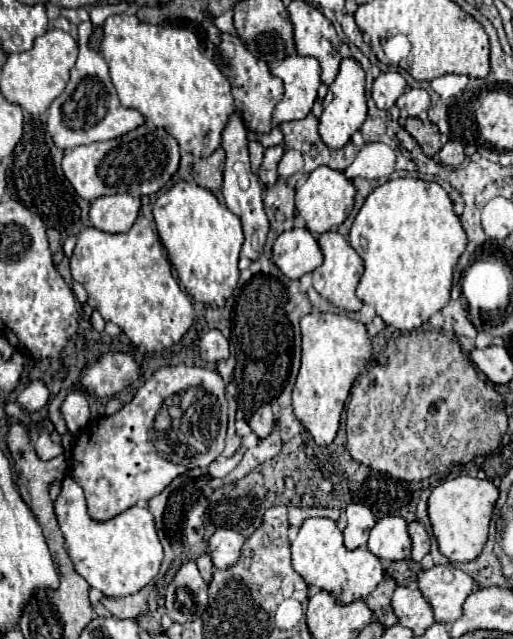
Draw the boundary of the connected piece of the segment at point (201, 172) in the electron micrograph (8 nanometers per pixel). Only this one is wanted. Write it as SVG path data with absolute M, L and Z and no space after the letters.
M222 147L216 149L210 157L206 159L198 159L194 163L194 181L206 189L210 189L212 193L220 191L223 182L223 169L226 159L226 153Z

